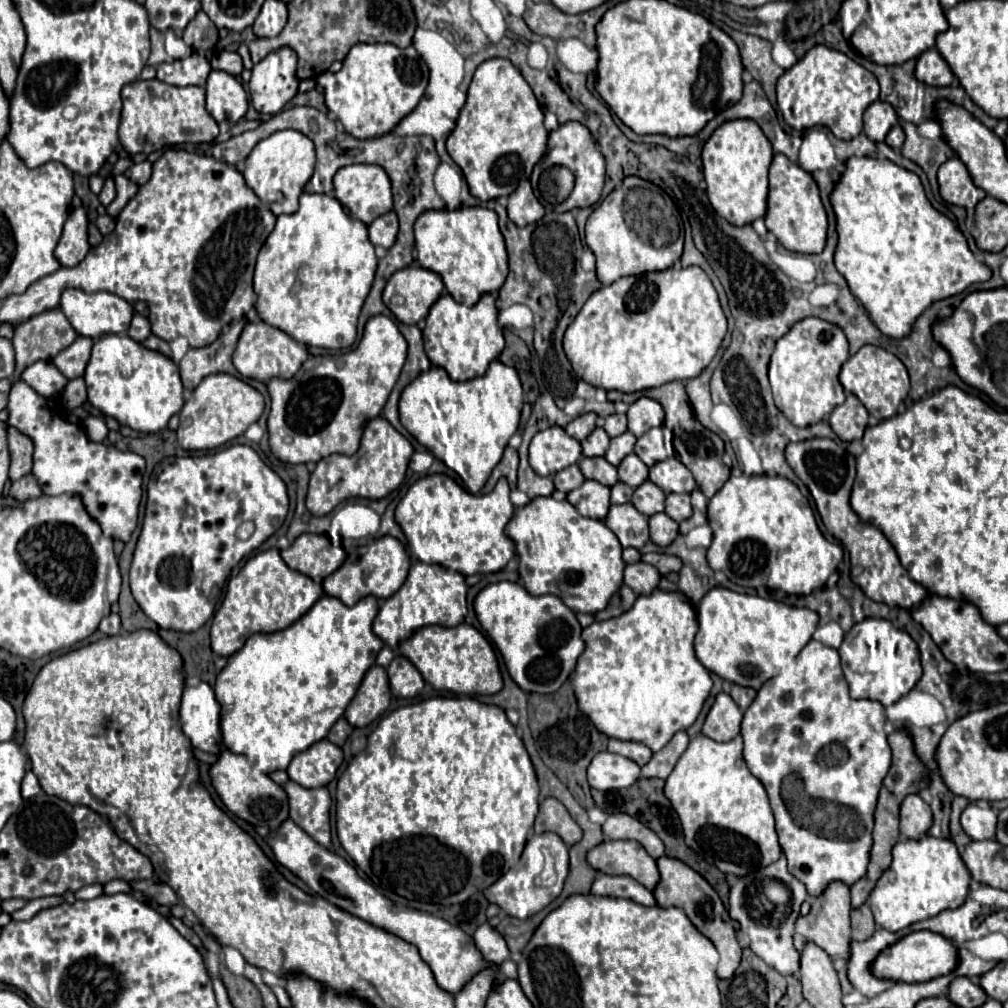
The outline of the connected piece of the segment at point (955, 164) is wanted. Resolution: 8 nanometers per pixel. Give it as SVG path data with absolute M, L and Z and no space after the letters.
M952 157L948 159L948 163L940 165L938 187L940 187L940 197L946 203L964 209L974 209L976 203L986 197L986 193L972 183L966 165L958 157Z

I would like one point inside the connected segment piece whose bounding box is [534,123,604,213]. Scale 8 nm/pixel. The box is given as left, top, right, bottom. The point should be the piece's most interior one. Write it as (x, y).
(571, 145)

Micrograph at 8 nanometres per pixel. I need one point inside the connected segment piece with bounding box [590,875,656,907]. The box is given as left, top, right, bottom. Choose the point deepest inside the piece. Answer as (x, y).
(606, 886)

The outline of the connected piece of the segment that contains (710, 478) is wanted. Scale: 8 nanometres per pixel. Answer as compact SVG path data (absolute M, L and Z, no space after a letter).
M672 381L672 383L666 383L662 387L656 387L656 389L644 389L640 393L625 394L619 391L609 391L607 393L608 401L612 403L616 401L622 401L627 404L632 404L636 399L640 397L650 397L654 401L658 401L664 411L666 411L666 427L672 429L674 433L674 449L680 457L680 461L692 471L694 479L696 479L696 485L698 489L706 495L706 497L712 497L716 491L720 491L720 487L728 481L730 477L730 469L722 463L722 455L724 455L724 443L722 439L712 433L710 429L702 427L698 423L698 419L694 417L694 411L690 407L690 401L688 401L688 395L684 391L684 383L682 381Z

